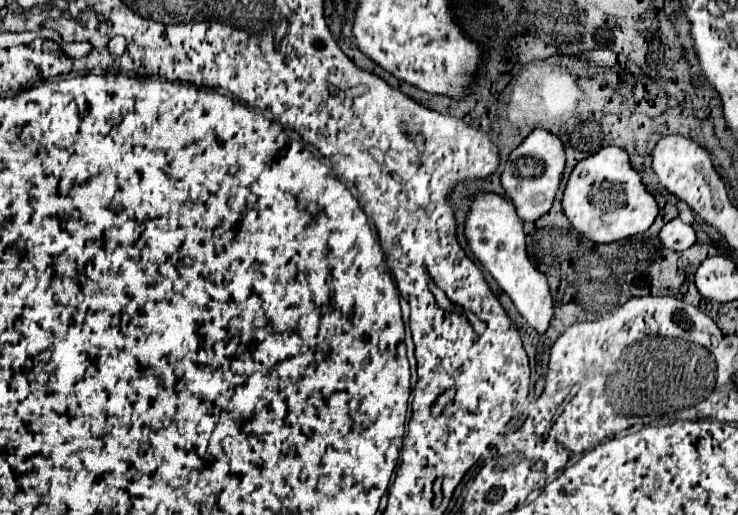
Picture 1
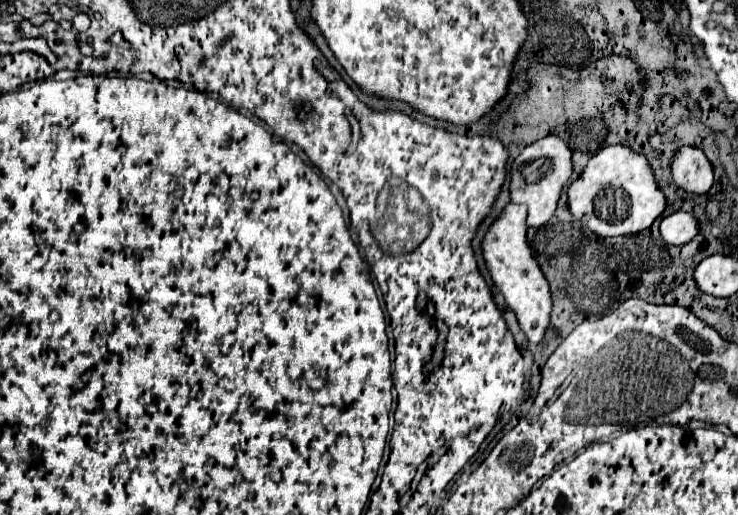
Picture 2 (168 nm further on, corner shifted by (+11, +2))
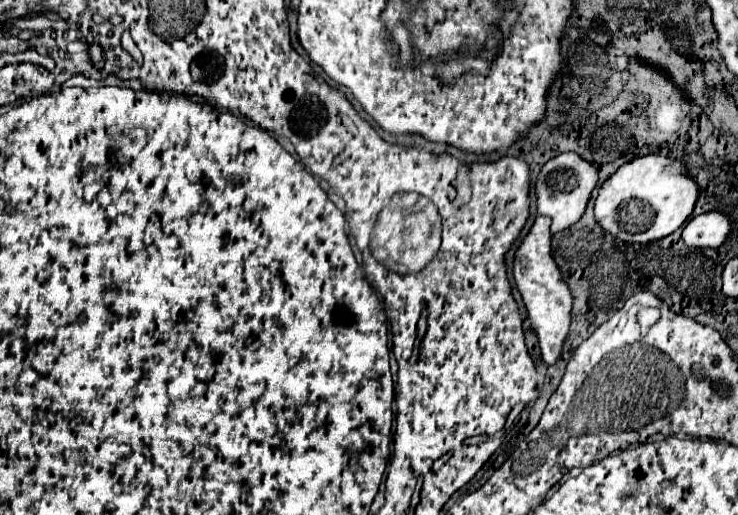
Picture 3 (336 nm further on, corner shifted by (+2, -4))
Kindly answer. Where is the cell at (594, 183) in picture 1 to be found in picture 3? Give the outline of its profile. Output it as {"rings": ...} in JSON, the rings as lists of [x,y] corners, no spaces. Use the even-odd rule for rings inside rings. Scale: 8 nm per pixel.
{"rings":[[[643,155],[623,163],[599,189],[593,211],[595,221],[613,237],[627,243],[649,243],[671,235],[691,215],[697,201],[697,185],[677,159]]]}

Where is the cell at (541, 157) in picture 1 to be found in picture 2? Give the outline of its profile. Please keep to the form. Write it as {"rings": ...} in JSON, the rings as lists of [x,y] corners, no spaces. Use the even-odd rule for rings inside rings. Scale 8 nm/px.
{"rings":[[[556,135],[542,137],[528,145],[512,163],[512,181],[510,181],[510,197],[512,203],[524,203],[528,207],[528,225],[542,227],[550,221],[560,201],[560,193],[570,183],[572,175],[572,151],[570,147]]]}

